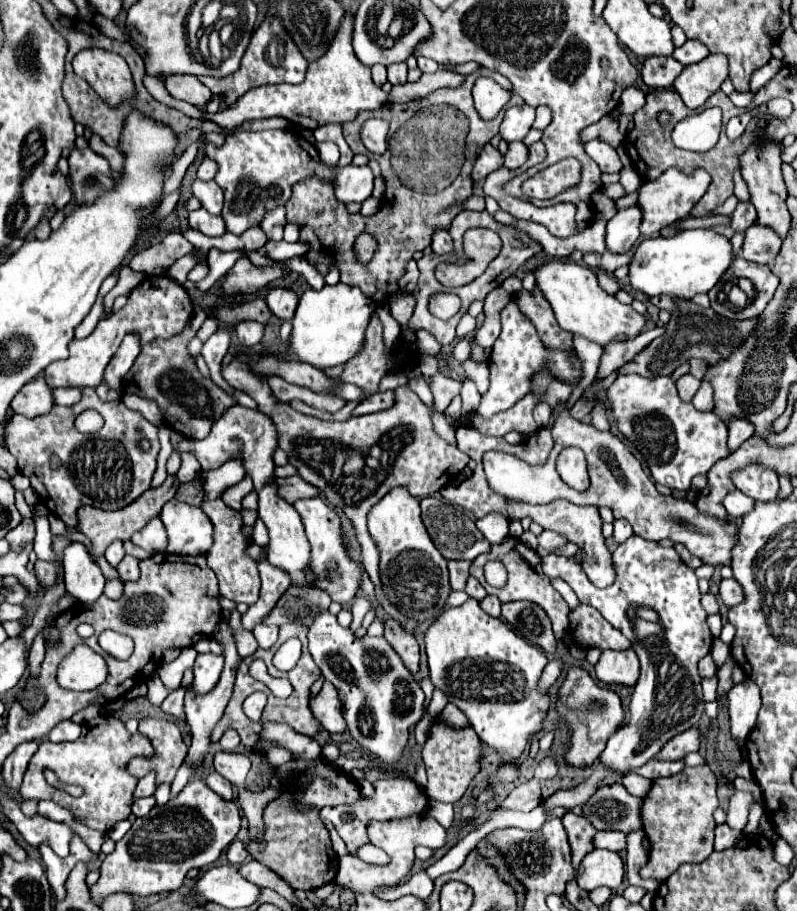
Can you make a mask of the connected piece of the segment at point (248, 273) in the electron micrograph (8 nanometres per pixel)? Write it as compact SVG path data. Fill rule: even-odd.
M240 258L234 268L226 274L226 280L222 282L222 288L224 288L224 294L230 296L234 292L244 292L244 294L250 294L250 292L256 292L264 286L268 286L272 280L276 278L282 278L288 270L284 268L256 268L248 258Z

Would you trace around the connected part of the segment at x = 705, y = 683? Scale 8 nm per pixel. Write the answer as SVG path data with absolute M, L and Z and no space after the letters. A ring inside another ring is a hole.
M706 678L702 680L702 694L706 702L716 700L716 688L718 688L718 680L716 678Z

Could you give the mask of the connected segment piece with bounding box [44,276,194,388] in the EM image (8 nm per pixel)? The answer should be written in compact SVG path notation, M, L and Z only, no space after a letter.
M146 276L136 290L128 294L128 302L122 310L108 316L106 320L100 320L98 326L92 330L90 336L82 340L72 340L68 344L70 356L60 362L52 362L44 370L44 378L52 388L60 386L98 386L102 382L102 372L110 358L116 354L118 346L122 344L126 334L136 334L140 338L140 346L154 342L154 340L168 340L176 334L182 334L184 326L194 314L194 304L186 292L184 286L180 286L176 280L168 276Z

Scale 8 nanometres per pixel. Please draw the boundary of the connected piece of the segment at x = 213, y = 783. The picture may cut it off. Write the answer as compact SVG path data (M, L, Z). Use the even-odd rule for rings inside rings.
M216 772L206 778L206 786L208 786L210 790L214 790L218 796L226 798L226 800L232 800L232 798L234 798L234 796L232 796L232 784L226 782L226 778L220 776L220 774L216 774Z

